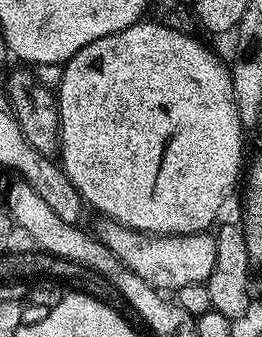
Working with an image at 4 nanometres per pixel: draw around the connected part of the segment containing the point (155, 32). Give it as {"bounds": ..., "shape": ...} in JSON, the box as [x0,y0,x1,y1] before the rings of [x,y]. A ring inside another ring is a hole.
{"bounds":[58,22,246,236],"shape":[[[155,22],[144,23],[131,24],[126,30],[115,32],[106,38],[98,38],[90,42],[90,46],[82,46],[82,50],[74,53],[63,65],[58,85],[60,105],[58,160],[70,182],[74,182],[74,186],[80,192],[81,201],[87,207],[89,204],[90,207],[97,208],[103,217],[117,220],[118,223],[139,232],[151,232],[157,236],[189,236],[192,232],[208,232],[217,223],[216,215],[223,210],[228,195],[235,188],[237,191],[238,181],[242,176],[242,165],[246,160],[246,155],[244,156],[246,128],[240,123],[239,108],[232,89],[232,73],[225,61],[223,64],[202,41],[195,40],[195,35],[170,30]]]}

